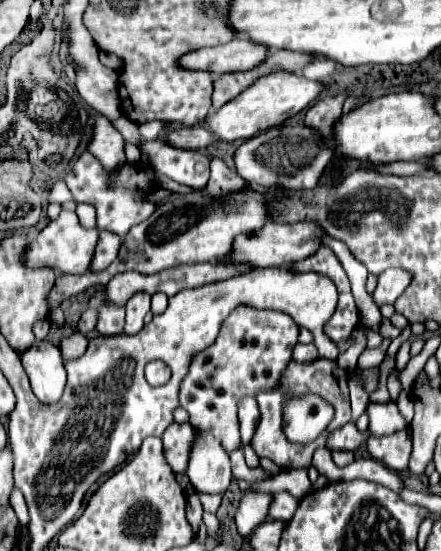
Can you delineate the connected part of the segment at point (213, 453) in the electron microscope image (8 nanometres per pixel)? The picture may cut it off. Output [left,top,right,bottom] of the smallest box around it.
[188,432,230,494]

